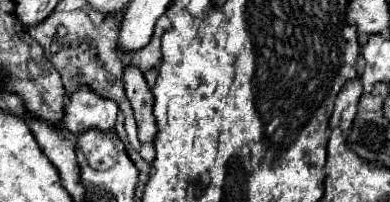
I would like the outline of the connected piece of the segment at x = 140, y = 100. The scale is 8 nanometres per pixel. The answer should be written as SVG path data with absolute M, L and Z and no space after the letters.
M128 65L124 69L122 81L124 81L126 97L134 109L134 117L138 123L138 139L140 139L140 143L152 141L156 135L156 121L152 115L152 105L154 105L152 91L150 91L142 71L134 65Z

